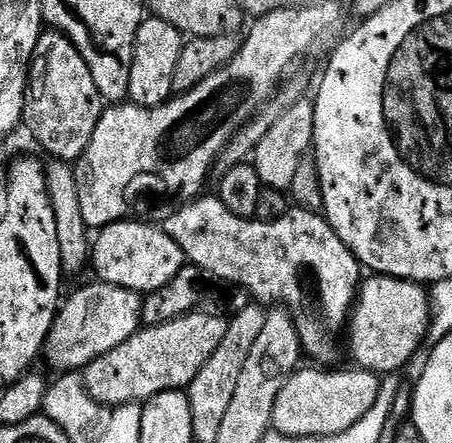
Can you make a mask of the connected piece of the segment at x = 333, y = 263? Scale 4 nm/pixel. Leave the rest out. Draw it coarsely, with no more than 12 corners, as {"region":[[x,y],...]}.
{"region":[[215,194],[163,220],[185,260],[283,305],[335,364],[362,282],[323,214],[272,223]]}

